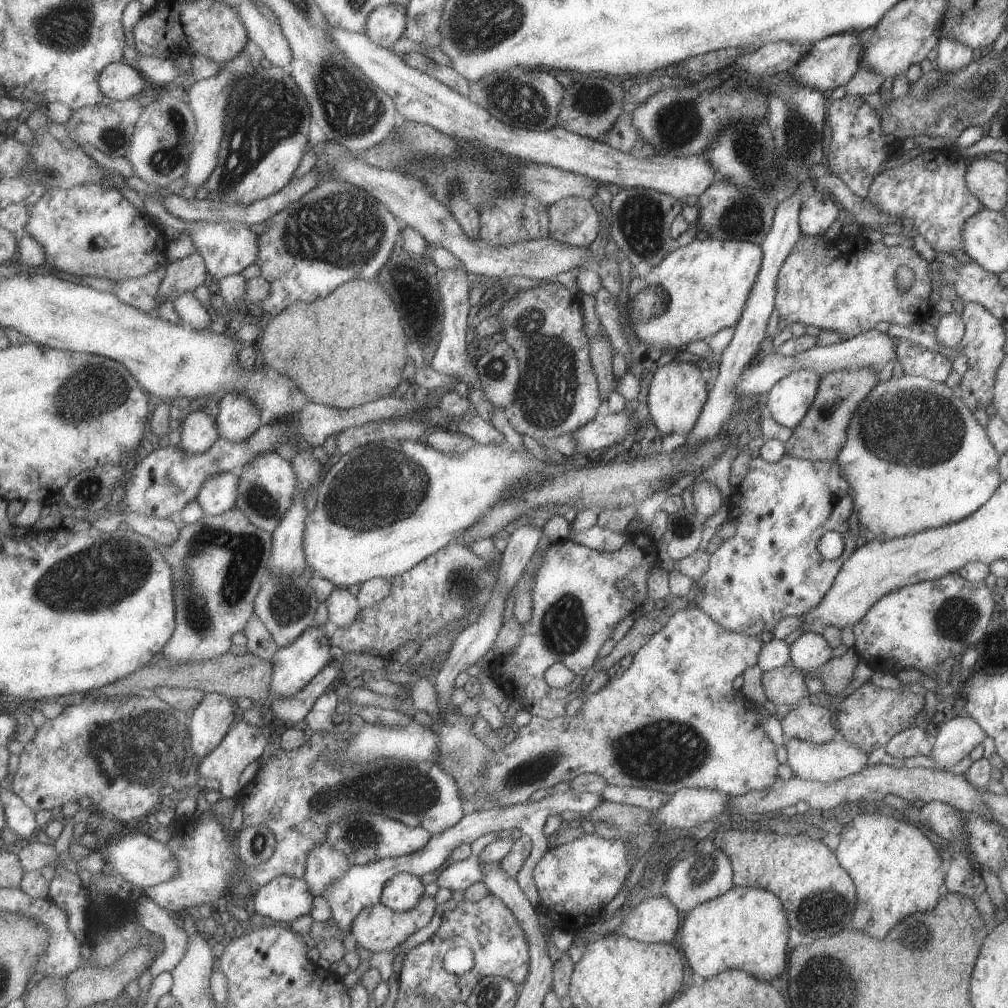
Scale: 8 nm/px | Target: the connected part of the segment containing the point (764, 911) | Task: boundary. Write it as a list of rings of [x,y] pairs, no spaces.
[[[733,886],[722,896],[698,904],[679,929],[680,945],[695,974],[710,979],[729,969],[748,972],[768,983],[786,970],[789,921],[782,902],[757,887]]]

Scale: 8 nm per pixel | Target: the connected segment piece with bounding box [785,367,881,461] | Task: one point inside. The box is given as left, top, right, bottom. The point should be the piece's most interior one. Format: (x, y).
(821, 435)

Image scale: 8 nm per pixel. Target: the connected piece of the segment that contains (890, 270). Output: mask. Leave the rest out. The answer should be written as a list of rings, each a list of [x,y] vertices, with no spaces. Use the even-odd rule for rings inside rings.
[[[802,234],[801,238],[797,241],[797,244],[794,246],[791,254],[788,258],[785,259],[785,262],[780,268],[779,274],[777,275],[777,284],[776,284],[776,295],[775,295],[775,309],[776,312],[780,315],[781,318],[787,321],[787,323],[803,323],[806,327],[814,326],[819,327],[822,330],[831,330],[838,332],[840,334],[845,334],[846,339],[850,337],[857,336],[862,332],[875,329],[876,324],[886,321],[888,324],[900,325],[902,327],[909,326],[910,324],[923,324],[930,320],[930,317],[933,314],[933,303],[930,300],[930,294],[932,294],[933,280],[929,272],[929,263],[922,258],[918,252],[916,252],[911,246],[892,246],[888,247],[882,244],[882,242],[876,242],[872,244],[870,240],[864,238],[864,236],[858,235],[855,238],[852,236],[840,236],[835,238],[832,241],[828,241],[823,236],[811,236]],[[901,268],[908,268],[914,276],[913,284],[910,286],[910,289],[902,291],[897,286],[897,271]]]

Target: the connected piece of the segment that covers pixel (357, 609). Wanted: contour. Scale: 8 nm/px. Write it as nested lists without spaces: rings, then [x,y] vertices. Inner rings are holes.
[[[333,587],[326,601],[330,611],[330,620],[337,627],[347,628],[358,621],[364,611],[359,604],[358,596],[352,594],[348,587]]]

